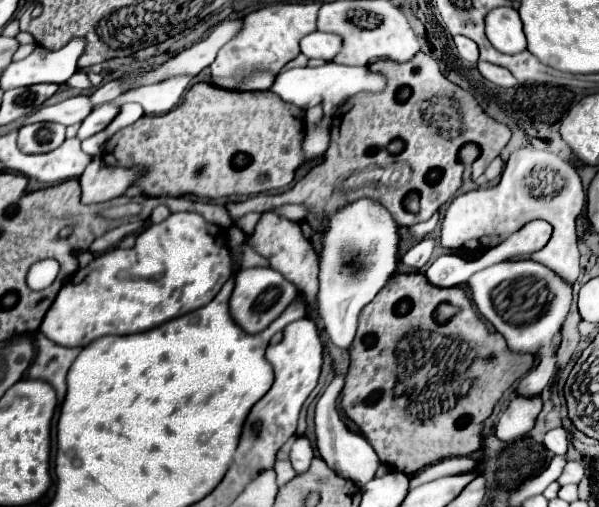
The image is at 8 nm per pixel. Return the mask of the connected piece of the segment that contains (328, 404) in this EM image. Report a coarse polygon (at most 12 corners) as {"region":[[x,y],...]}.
{"region":[[337,373],[315,409],[323,461],[355,485],[375,477],[379,457],[339,419]]}

